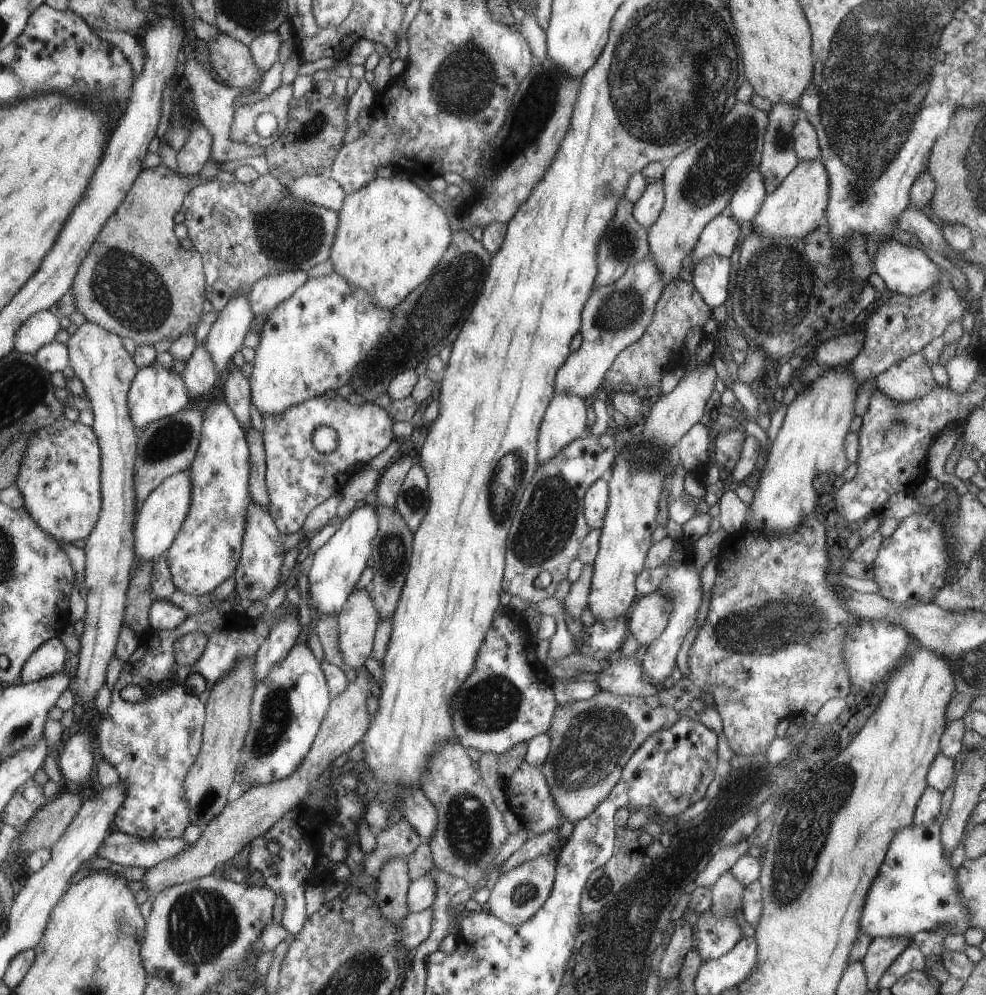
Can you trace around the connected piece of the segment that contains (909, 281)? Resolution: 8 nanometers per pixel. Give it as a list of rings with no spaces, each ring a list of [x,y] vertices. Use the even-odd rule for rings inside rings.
[[[883,239],[875,248],[871,257],[875,272],[885,283],[885,288],[891,292],[907,296],[915,296],[929,287],[936,285],[941,276],[941,270],[934,264],[921,249],[908,247],[897,239]]]

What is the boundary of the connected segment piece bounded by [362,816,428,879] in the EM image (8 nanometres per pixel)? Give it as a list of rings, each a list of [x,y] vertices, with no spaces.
[[[401,816],[384,830],[376,832],[375,837],[376,848],[370,854],[364,854],[362,872],[376,879],[381,865],[390,858],[407,859],[416,850],[417,844],[428,841],[421,838]]]

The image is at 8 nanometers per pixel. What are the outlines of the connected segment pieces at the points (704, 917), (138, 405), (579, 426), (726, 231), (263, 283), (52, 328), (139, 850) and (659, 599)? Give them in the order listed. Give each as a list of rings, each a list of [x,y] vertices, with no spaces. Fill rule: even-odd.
[[[710,908],[703,909],[698,914],[696,924],[690,931],[690,946],[697,948],[701,962],[718,959],[731,951],[742,937],[735,919],[719,919],[710,913]]]
[[[155,363],[139,368],[127,394],[130,416],[137,431],[140,432],[146,424],[183,409],[187,404],[187,389],[181,376],[169,371],[168,368]]]
[[[557,393],[548,404],[540,422],[538,459],[543,462],[555,456],[585,430],[585,402],[581,397]]]
[[[721,212],[701,231],[700,238],[693,252],[689,254],[689,258],[696,265],[696,262],[706,256],[729,257],[733,248],[738,246],[739,236],[741,236],[741,232],[739,232],[739,226],[737,226],[735,219],[729,214]]]
[[[304,270],[285,271],[257,279],[248,288],[248,301],[252,313],[268,314],[279,302],[291,296],[307,279]]]
[[[47,309],[30,316],[18,331],[15,350],[36,354],[46,344],[53,342],[61,330],[59,318]]]
[[[114,830],[99,847],[98,854],[123,867],[139,866],[148,869],[178,853],[185,845],[181,837],[143,840]]]
[[[659,591],[643,595],[626,620],[628,633],[637,639],[638,645],[648,645],[668,626],[672,614],[672,602]]]

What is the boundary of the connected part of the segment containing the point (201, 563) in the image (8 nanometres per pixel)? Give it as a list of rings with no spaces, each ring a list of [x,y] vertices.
[[[210,401],[202,411],[204,419],[200,426],[199,446],[196,456],[189,467],[192,487],[191,508],[180,527],[179,534],[172,540],[171,546],[165,552],[167,566],[174,587],[182,593],[191,596],[201,596],[211,593],[224,582],[227,576],[234,574],[239,562],[241,547],[243,546],[245,508],[248,508],[249,493],[248,474],[251,453],[244,437],[237,416],[224,401]]]

